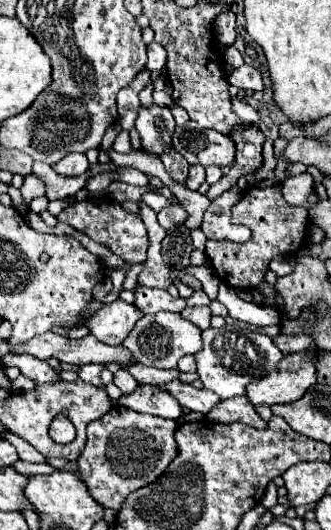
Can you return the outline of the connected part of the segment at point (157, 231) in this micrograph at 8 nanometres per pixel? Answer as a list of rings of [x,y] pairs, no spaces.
[[[139,201],[139,215],[141,215],[141,219],[143,219],[145,227],[147,227],[149,236],[147,267],[139,275],[139,283],[145,285],[145,287],[159,287],[159,289],[169,289],[171,285],[175,285],[179,289],[179,295],[183,299],[187,299],[193,293],[193,289],[183,285],[179,279],[171,279],[171,269],[161,259],[161,239],[165,238],[167,231],[159,227],[157,213],[149,205]]]

